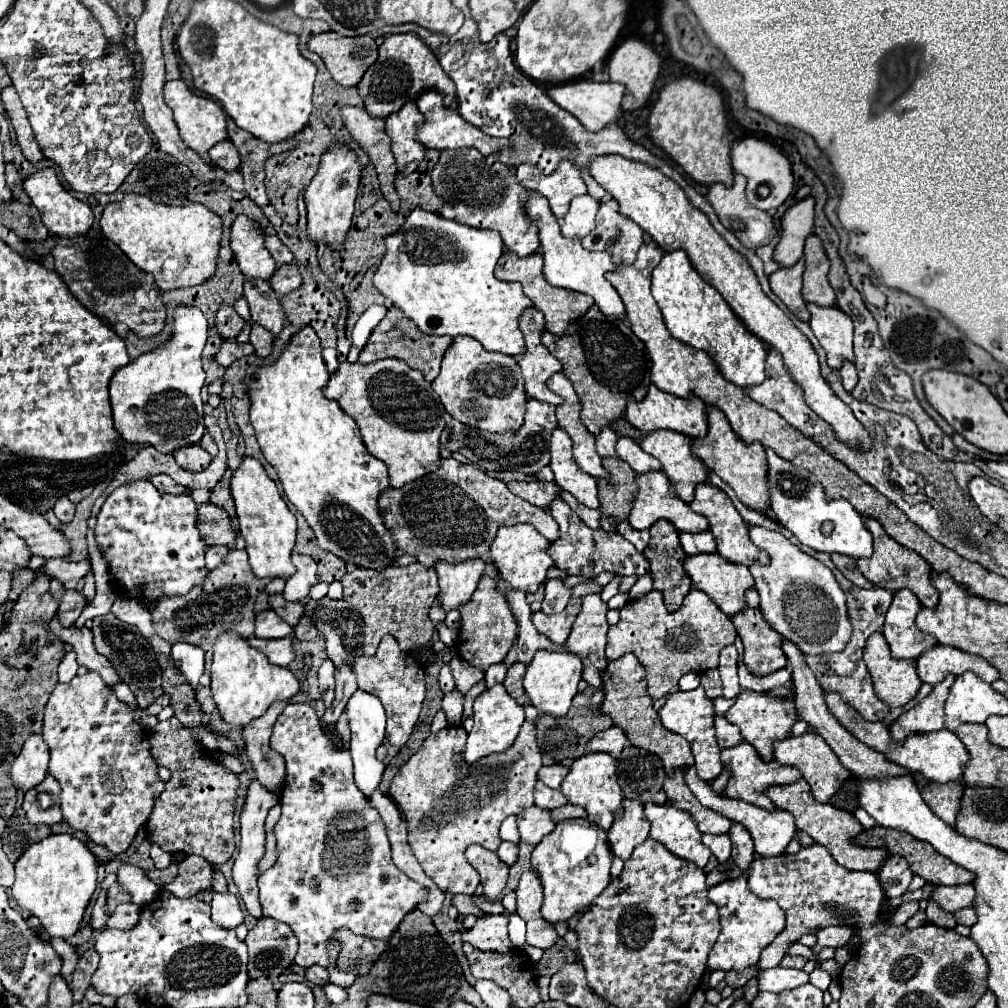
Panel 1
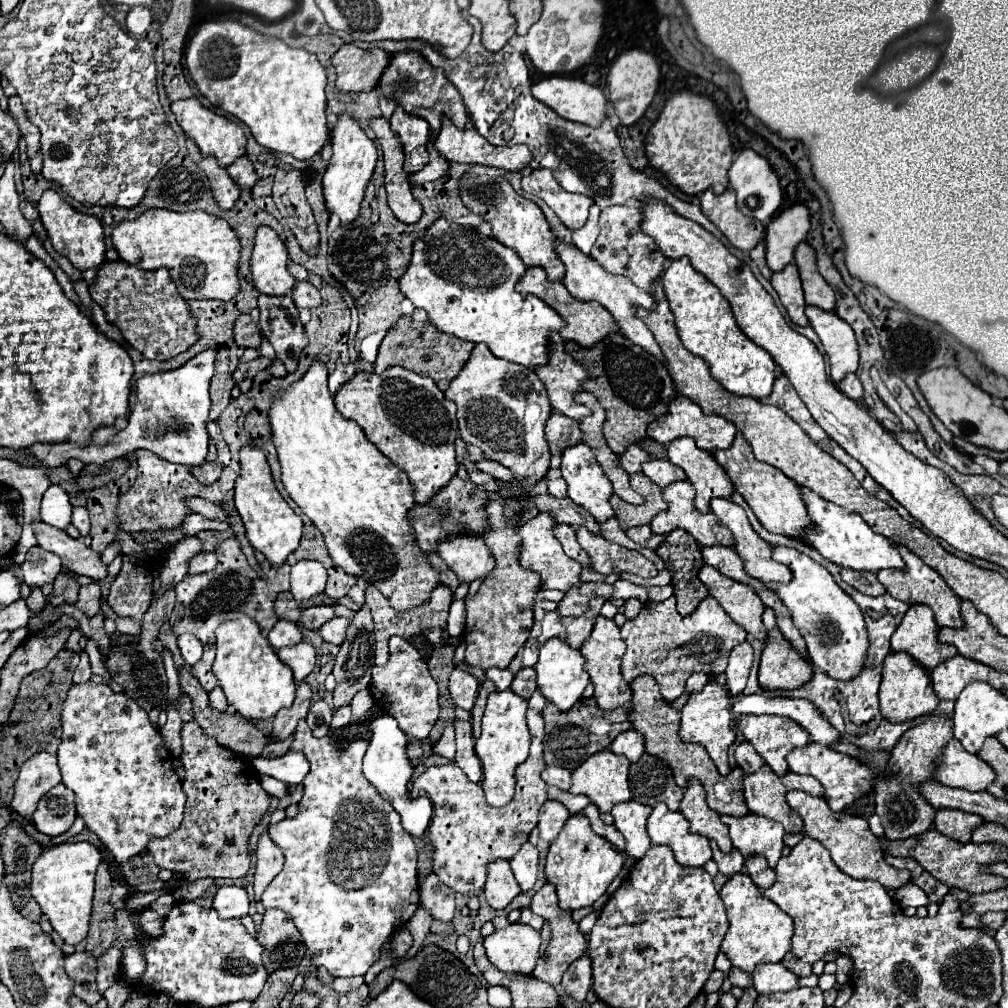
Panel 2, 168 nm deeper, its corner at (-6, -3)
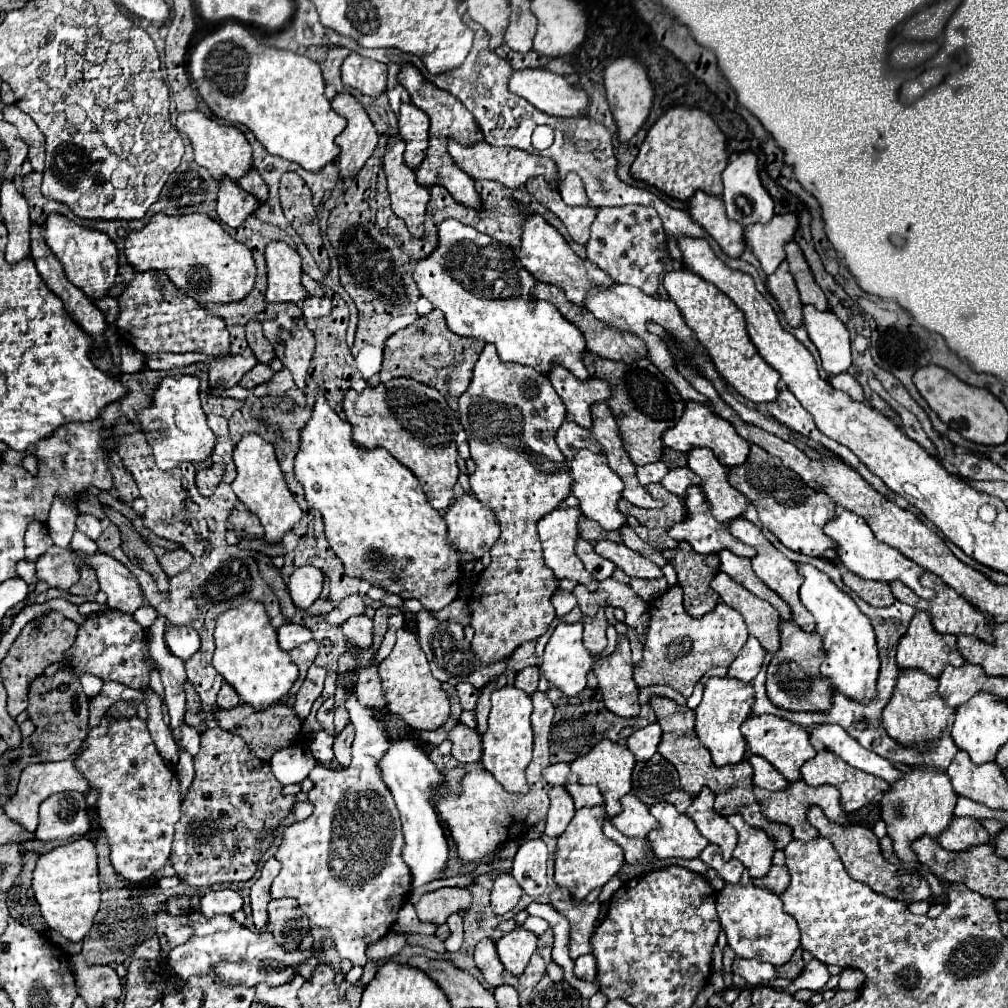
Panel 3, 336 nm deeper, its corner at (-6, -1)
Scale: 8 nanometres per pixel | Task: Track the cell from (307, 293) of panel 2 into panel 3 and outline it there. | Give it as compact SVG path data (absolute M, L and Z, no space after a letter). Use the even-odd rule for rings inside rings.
M309 296L303 304L303 316L309 320L309 318L325 318L331 314L331 300L325 296L325 298L313 298Z

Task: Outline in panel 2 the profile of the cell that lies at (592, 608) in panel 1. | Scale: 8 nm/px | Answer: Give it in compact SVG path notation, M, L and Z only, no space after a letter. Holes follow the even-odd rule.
M599 616L595 626L593 626L593 632L589 634L589 638L585 640L585 644L581 646L581 654L585 656L585 668L591 676L591 684L595 686L595 700L599 704L599 708L617 708L617 706L625 706L631 702L631 690L629 690L629 684L623 680L621 676L621 656L625 654L625 642L621 640L619 636L619 628L613 620L605 618L605 616Z

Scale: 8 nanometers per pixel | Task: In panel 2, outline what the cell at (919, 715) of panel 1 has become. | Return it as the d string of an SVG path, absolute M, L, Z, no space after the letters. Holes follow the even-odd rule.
M933 714L929 720L909 728L891 750L889 772L893 772L893 780L879 780L879 786L875 788L875 812L879 814L881 824L885 828L885 836L889 840L905 840L923 834L933 824L935 808L927 804L927 800L921 800L917 784L921 784L921 780L933 778L931 774L935 768L933 760L935 756L941 754L941 748L951 738L953 738L953 718Z

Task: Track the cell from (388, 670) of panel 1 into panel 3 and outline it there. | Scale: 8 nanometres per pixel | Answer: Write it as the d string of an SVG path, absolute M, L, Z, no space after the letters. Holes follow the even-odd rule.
M405 628L397 632L393 652L379 664L379 674L389 700L389 712L403 718L415 730L437 730L449 718L449 698L429 670L425 652L417 646L417 636Z

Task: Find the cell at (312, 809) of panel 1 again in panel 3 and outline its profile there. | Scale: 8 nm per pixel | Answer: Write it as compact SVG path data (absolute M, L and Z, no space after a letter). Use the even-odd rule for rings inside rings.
M355 692L349 694L345 706L355 729L353 762L347 770L341 772L317 764L309 774L309 778L315 782L315 788L309 792L309 800L313 802L315 812L307 820L295 822L285 830L283 842L275 854L275 858L281 862L281 872L273 880L271 898L295 898L311 926L325 928L333 936L341 958L349 958L355 966L365 966L368 961L365 956L367 946L375 942L375 938L383 938L389 932L397 920L397 912L401 910L403 900L407 902L411 874L401 858L403 834L399 812L387 784L381 780L379 768L381 758L391 746L387 728L379 722L371 708L359 704Z

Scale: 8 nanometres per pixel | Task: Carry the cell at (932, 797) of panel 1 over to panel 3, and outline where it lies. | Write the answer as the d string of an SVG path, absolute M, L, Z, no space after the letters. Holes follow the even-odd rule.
M953 818L949 830L939 838L941 846L949 852L965 852L979 844L989 844L989 834L977 826L975 818Z

